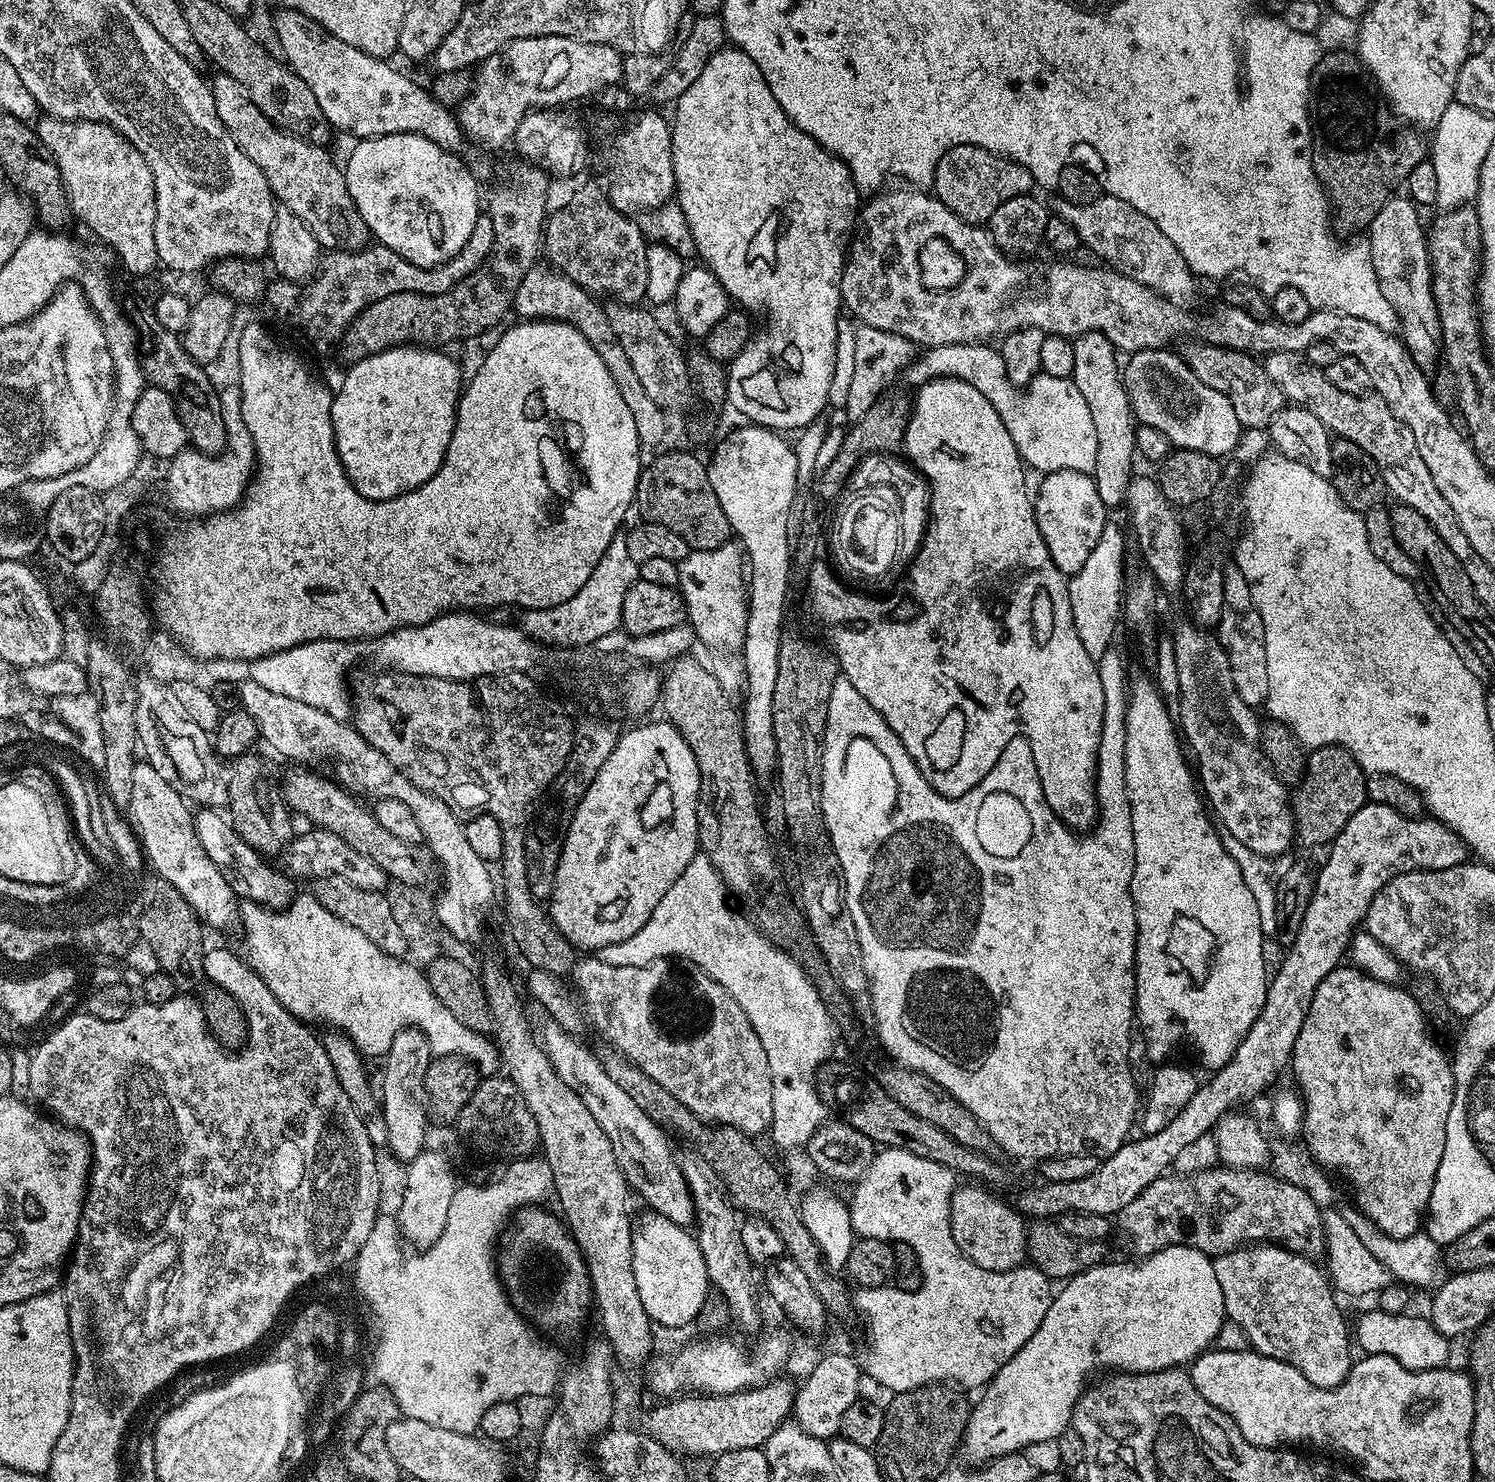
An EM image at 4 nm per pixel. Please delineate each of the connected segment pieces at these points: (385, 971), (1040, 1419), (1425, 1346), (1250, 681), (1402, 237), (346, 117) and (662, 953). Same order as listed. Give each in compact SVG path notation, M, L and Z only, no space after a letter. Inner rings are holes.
M297 895L292 903L283 910L273 910L263 904L245 903L239 909L238 920L244 923L243 959L249 967L270 986L270 994L278 998L281 1009L305 1021L321 1020L337 1032L343 1032L354 1042L361 1056L383 1058L390 1050L390 1042L394 1042L394 1034L403 1028L417 1028L426 1034L430 1042L433 1057L461 1056L476 1066L481 1075L495 1075L501 1067L499 1047L485 1033L471 1031L438 998L428 984L428 977L420 972L408 960L388 956L370 938L362 934L355 926L342 921L337 915L330 913L316 900L315 895Z
M1175 1244L1169 1248L1164 1248L1161 1252L1155 1252L1153 1256L1146 1256L1132 1262L1136 1264L1111 1264L1111 1262L1105 1262L1086 1270L1082 1274L1073 1276L1071 1280L1061 1287L1064 1288L1061 1292L1059 1289L1053 1295L1050 1310L1046 1310L1046 1318L1042 1318L1042 1326L1038 1326L1038 1330L1034 1332L1030 1342L1026 1342L1026 1346L1022 1346L1022 1350L1018 1350L1018 1354L1014 1354L1014 1358L1010 1358L1010 1362L1006 1362L1006 1366L1002 1366L1002 1370L998 1370L998 1374L994 1374L992 1381L983 1389L982 1395L984 1397L977 1404L975 1401L974 1407L968 1413L968 1424L964 1427L962 1452L965 1452L973 1460L973 1465L979 1466L987 1464L988 1461L999 1456L1027 1450L1032 1444L1057 1439L1063 1434L1065 1428L1071 1425L1072 1411L1075 1410L1076 1401L1080 1399L1080 1395L1084 1393L1086 1387L1084 1379L1091 1372L1101 1371L1100 1373L1103 1373L1105 1370L1157 1372L1163 1368L1178 1368L1191 1365L1197 1356L1213 1347L1218 1330L1223 1326L1226 1319L1222 1286L1218 1286L1218 1274L1214 1274L1212 1262L1213 1257L1198 1251L1196 1248L1191 1248L1185 1244Z
M1373 1307L1372 1312L1364 1312L1360 1316L1360 1321L1354 1324L1354 1340L1361 1353L1370 1356L1389 1356L1402 1366L1406 1366L1412 1372L1422 1370L1434 1370L1443 1368L1449 1363L1448 1355L1452 1348L1449 1337L1441 1334L1432 1325L1431 1319L1413 1314L1384 1313L1382 1309Z
M1235 566L1225 567L1224 570L1224 609L1220 615L1218 639L1226 650L1238 698L1242 698L1242 702L1246 702L1254 710L1259 709L1259 704L1260 707L1267 705L1270 674L1266 674L1266 642L1262 618L1254 606L1254 598L1250 594L1246 578Z
M1393 194L1384 203L1382 210L1374 214L1368 223L1366 239L1370 246L1370 258L1374 262L1374 274L1378 274L1378 286L1382 294L1386 294L1386 302L1396 312L1398 332L1404 342L1404 347L1414 358L1420 371L1432 374L1436 363L1442 360L1442 345L1440 343L1440 319L1432 293L1432 260L1428 257L1428 237L1425 225L1420 225L1421 209L1413 204L1404 194Z
M280 8L276 16L276 40L284 51L283 59L310 86L314 98L318 98L318 106L322 106L322 114L329 125L340 132L349 132L352 138L369 136L389 136L399 132L409 132L430 138L438 146L449 150L459 149L462 133L457 113L449 105L435 99L427 87L415 84L404 72L391 68L387 59L371 56L327 32L316 20L311 20L297 8Z
M697 854L690 866L682 870L682 878L654 906L654 914L650 914L646 926L634 938L626 938L626 942L599 949L598 959L607 965L637 966L669 958L689 960L692 968L701 968L735 998L750 1026L754 1026L754 1034L764 1034L766 1030L776 1032L776 1040L780 1042L780 1030L784 1028L812 1028L812 1022L822 1016L822 1006L826 1003L819 987L790 953L771 944L751 919L739 916L728 905L728 900L730 893L710 858Z

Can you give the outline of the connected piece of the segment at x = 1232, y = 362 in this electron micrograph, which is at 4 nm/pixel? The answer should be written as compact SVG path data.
M1199 342L1192 344L1182 352L1187 360L1190 370L1206 386L1226 394L1234 406L1234 414L1238 414L1238 422L1241 429L1260 428L1267 429L1274 417L1286 407L1286 401L1282 390L1266 374L1263 363L1257 357L1247 352L1236 352L1232 348L1222 348L1218 344Z

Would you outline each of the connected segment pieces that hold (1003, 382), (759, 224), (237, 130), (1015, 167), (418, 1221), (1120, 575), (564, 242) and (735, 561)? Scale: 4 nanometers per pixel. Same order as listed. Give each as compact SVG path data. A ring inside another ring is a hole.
M988 344L934 346L927 349L926 355L920 360L920 376L925 380L953 376L970 382L998 410L1006 430L1010 430L1010 438L1014 438L1020 459L1031 471L1033 468L1039 474L1047 474L1059 468L1073 468L1091 473L1098 458L1098 434L1094 434L1090 406L1086 406L1086 398L1082 398L1072 379L1037 374L1021 390L1008 379L999 351Z
M725 46L716 52L710 62L706 62L706 66L702 66L702 74L698 74L698 78L694 78L694 82L690 82L690 86L686 90L686 94L682 94L674 102L674 109L676 108L676 117L671 117L670 123L672 126L672 161L674 162L674 182L676 183L676 195L674 197L675 203L679 204L682 214L686 218L686 226L690 226L690 234L694 236L694 246L696 247L696 255L702 261L703 267L708 268L716 275L718 282L722 282L722 286L726 290L729 301L736 300L741 309L747 310L749 313L757 314L756 312L764 312L764 329L757 331L752 339L748 341L745 346L737 354L733 360L727 365L726 371L728 374L728 395L726 397L727 403L733 404L742 415L745 416L745 421L751 422L753 425L761 428L770 428L773 430L785 430L784 428L794 428L794 430L801 430L821 419L820 411L823 408L829 407L828 395L830 394L830 382L834 378L834 362L835 362L835 342L838 338L838 324L842 319L842 301L840 298L840 279L842 278L842 270L844 269L844 260L848 256L848 246L852 242L852 234L856 230L856 221L860 215L862 207L862 193L857 188L854 178L850 174L850 170L845 166L840 157L827 152L822 145L814 142L814 138L810 138L810 134L806 134L802 130L798 130L798 126L794 126L791 118L784 113L782 106L778 106L778 98L774 98L774 94L770 94L770 86L766 86L766 78L762 78L762 70L758 70L758 66L754 66L754 58L750 58L750 54L746 54L741 48L735 46Z
M216 74L216 77L211 77L210 87L222 126L230 130L242 154L262 170L273 197L306 222L321 249L355 250L365 247L370 240L368 227L350 198L341 165L332 161L331 154L327 152L329 149L311 144L309 140L272 124L270 118L266 118L266 114L262 114L262 110L258 110L258 106L254 106L252 99L244 93L244 87L234 82L234 78Z
M963 144L942 154L934 170L931 187L936 199L941 200L958 218L962 218L967 224L984 226L994 210L1002 206L1002 202L1029 195L1033 191L1034 181L1030 170L1026 170L1026 166L1011 160L1009 156L1000 156L982 146Z
M425 1150L418 1154L408 1165L404 1176L404 1193L400 1196L400 1209L394 1212L396 1222L400 1225L401 1237L409 1245L417 1244L417 1249L428 1248L446 1230L446 1218L450 1214L450 1202L458 1187L456 1172L452 1164L440 1152Z
M1107 521L1098 538L1098 543L1086 558L1081 570L1073 573L1068 579L1067 594L1070 598L1071 617L1074 626L1082 639L1082 646L1092 660L1099 658L1111 647L1116 626L1122 614L1123 589L1125 587L1124 536L1114 521Z
M600 188L578 189L556 213L553 211L547 217L542 252L546 260L548 256L547 263L551 267L593 296L639 305L646 297L646 250L649 241L639 223L614 207L609 193Z
M729 542L714 550L689 551L687 558L679 561L678 567L678 591L684 598L687 623L692 623L697 638L712 651L710 667L722 690L736 694L736 691L739 688L741 691L746 684L744 654L737 650L744 643L748 617L745 557L735 543ZM732 648L736 648L736 652Z

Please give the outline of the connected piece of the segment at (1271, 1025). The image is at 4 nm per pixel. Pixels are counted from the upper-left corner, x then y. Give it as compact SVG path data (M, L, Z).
M1365 802L1350 822L1346 822L1327 852L1324 865L1319 865L1314 894L1297 937L1286 948L1280 969L1271 973L1266 1002L1254 1026L1250 1026L1238 1050L1234 1050L1230 1062L1215 1069L1209 1075L1212 1077L1197 1087L1194 1098L1186 1102L1182 1114L1178 1114L1166 1130L1158 1130L1158 1134L1149 1136L1141 1135L1140 1140L1129 1139L1114 1155L1107 1157L1094 1174L1086 1174L1086 1178L1050 1180L1041 1183L1041 1188L1022 1189L1014 1199L1017 1212L1028 1218L1059 1218L1071 1212L1102 1214L1112 1218L1122 1210L1122 1206L1130 1206L1130 1202L1134 1202L1134 1198L1138 1198L1150 1182L1173 1167L1178 1154L1190 1142L1205 1139L1221 1117L1254 1099L1256 1088L1260 1092L1266 1091L1268 1084L1279 1078L1280 1071L1289 1067L1298 1030L1302 1030L1310 1002L1314 1002L1314 990L1318 990L1322 978L1341 963L1354 933L1361 927L1374 894L1378 894L1386 882L1407 872L1450 870L1465 863L1470 856L1462 838L1458 838L1458 834L1454 834L1454 830L1441 820L1407 820L1398 814L1398 810L1390 810L1390 806L1371 802Z

